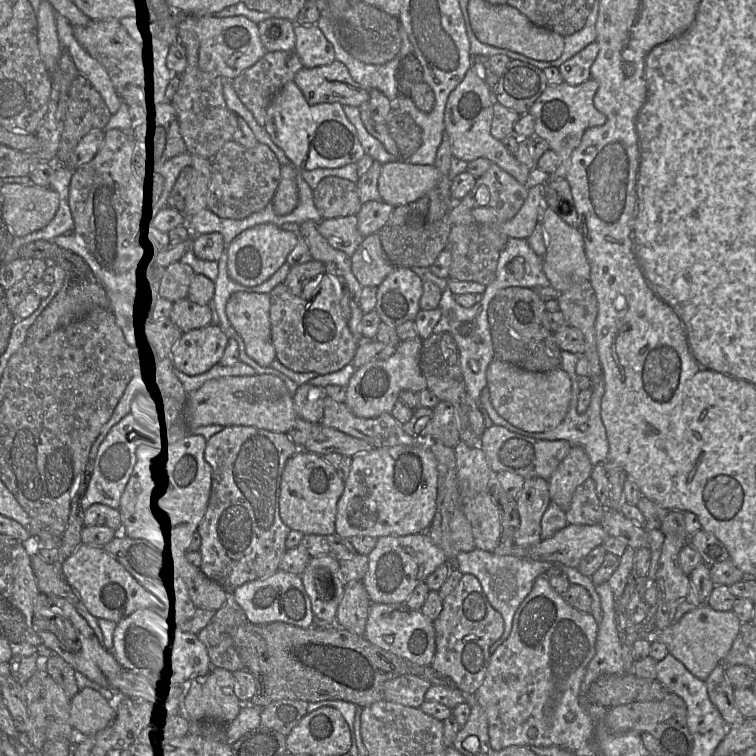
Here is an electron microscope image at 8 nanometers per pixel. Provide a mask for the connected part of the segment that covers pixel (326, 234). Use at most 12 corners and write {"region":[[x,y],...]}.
{"region":[[357,215],[323,219],[318,231],[350,257],[364,239]]}

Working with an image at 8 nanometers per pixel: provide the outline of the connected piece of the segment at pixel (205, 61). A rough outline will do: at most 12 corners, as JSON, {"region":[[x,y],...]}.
{"region":[[195,15],[198,67],[233,79],[267,52],[247,17]]}

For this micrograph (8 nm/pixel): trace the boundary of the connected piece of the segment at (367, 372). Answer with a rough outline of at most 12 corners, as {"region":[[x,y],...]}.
{"region":[[422,338],[355,370],[345,404],[360,418],[391,413],[420,392]]}

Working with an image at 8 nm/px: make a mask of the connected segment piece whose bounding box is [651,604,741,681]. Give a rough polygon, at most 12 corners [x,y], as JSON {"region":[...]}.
{"region":[[702,604],[651,640],[705,681],[738,635],[732,610]]}

